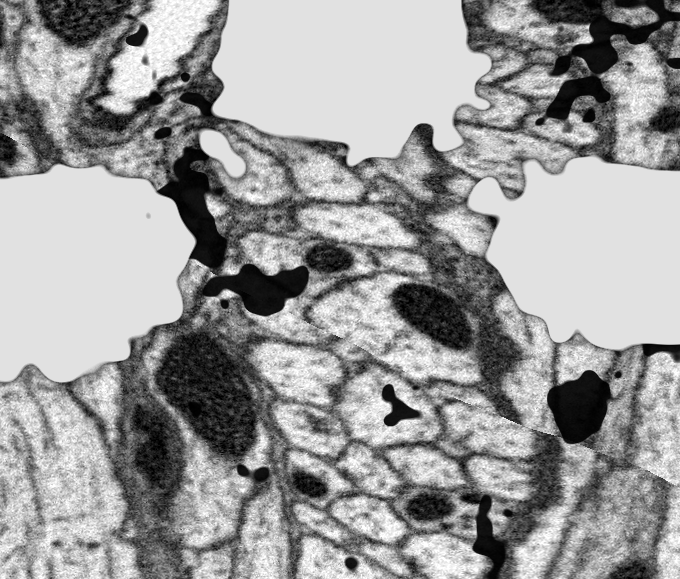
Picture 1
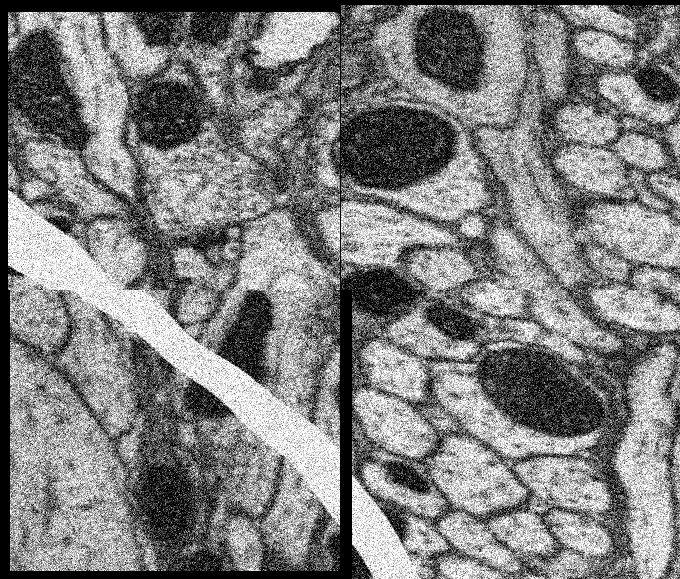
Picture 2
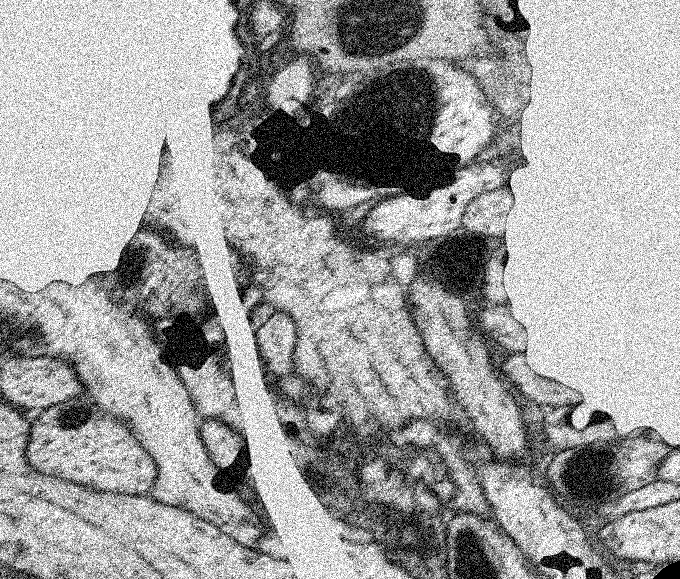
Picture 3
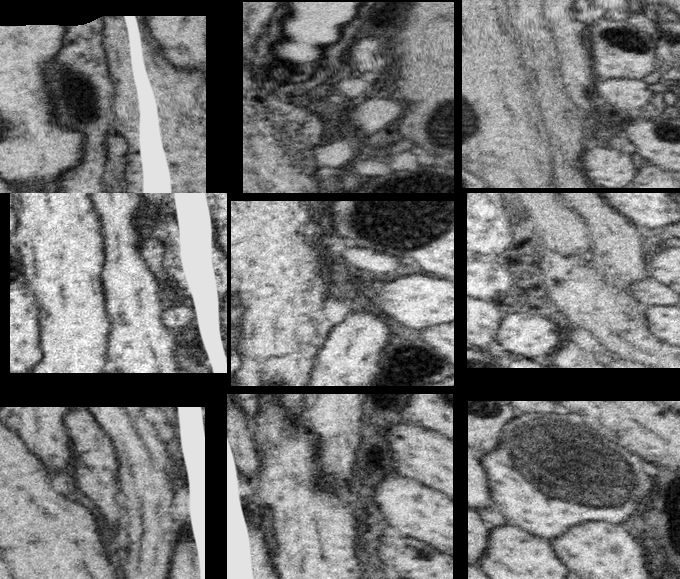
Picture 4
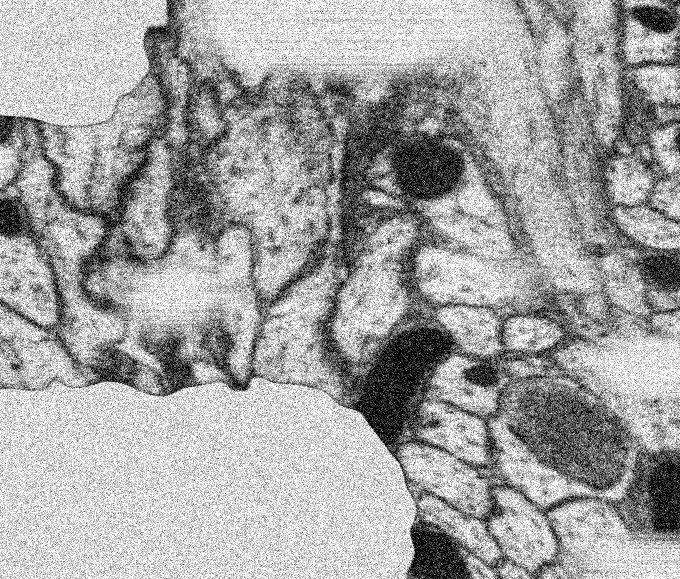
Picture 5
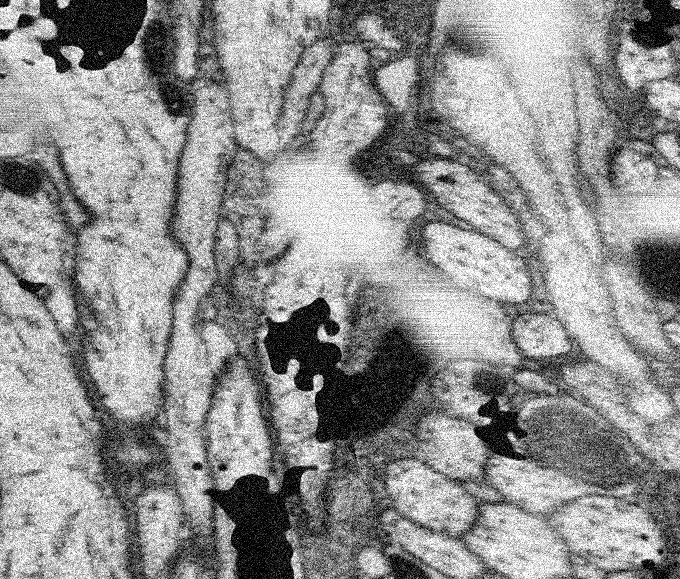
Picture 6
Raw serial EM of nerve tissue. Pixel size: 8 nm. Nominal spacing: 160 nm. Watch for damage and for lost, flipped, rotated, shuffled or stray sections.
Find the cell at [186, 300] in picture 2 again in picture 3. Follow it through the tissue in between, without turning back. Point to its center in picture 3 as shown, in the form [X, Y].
[277, 337]

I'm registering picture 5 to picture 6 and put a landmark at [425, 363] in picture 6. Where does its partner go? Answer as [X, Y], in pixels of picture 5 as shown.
[427, 377]

